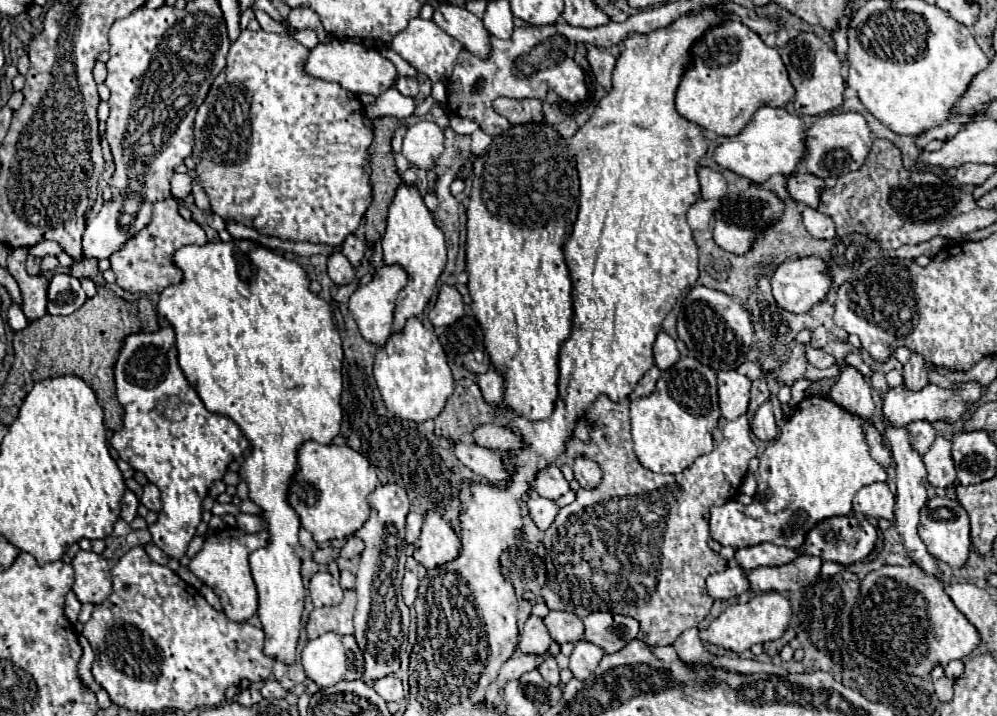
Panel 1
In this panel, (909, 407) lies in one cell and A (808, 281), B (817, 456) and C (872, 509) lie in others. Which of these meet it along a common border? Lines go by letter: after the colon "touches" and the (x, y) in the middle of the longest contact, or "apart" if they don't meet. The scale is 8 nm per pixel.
A: apart
B: apart
C: apart

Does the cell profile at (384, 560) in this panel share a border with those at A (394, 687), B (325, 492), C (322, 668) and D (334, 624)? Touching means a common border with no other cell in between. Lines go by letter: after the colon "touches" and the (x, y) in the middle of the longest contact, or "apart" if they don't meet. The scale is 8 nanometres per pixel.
A: touches (382, 677)
B: touches (370, 509)
C: touches (361, 655)
D: touches (354, 611)

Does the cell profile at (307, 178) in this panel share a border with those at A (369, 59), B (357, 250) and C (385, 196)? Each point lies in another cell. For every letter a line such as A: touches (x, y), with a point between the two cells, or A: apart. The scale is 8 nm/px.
A: touches (324, 80)
B: touches (346, 237)
C: touches (370, 169)

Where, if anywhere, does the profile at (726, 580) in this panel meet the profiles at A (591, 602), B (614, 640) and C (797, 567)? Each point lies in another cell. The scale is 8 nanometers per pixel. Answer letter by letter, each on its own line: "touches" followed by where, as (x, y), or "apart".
A: touches (706, 580)
B: apart
C: touches (748, 579)

